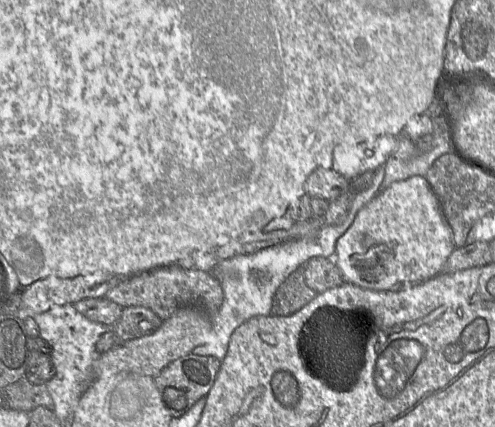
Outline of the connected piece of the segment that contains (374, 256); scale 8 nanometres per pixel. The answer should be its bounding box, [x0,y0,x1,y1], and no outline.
[334,175,455,291]

